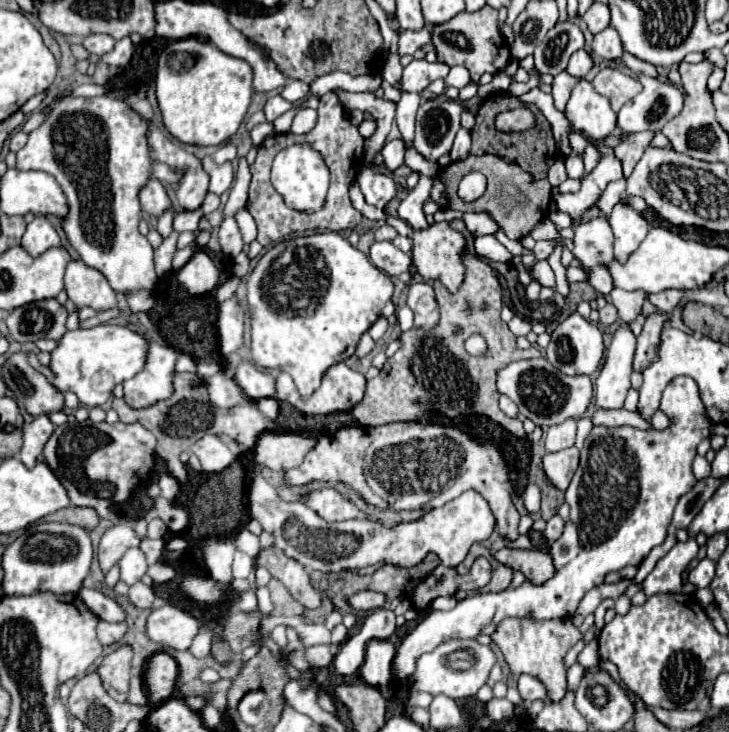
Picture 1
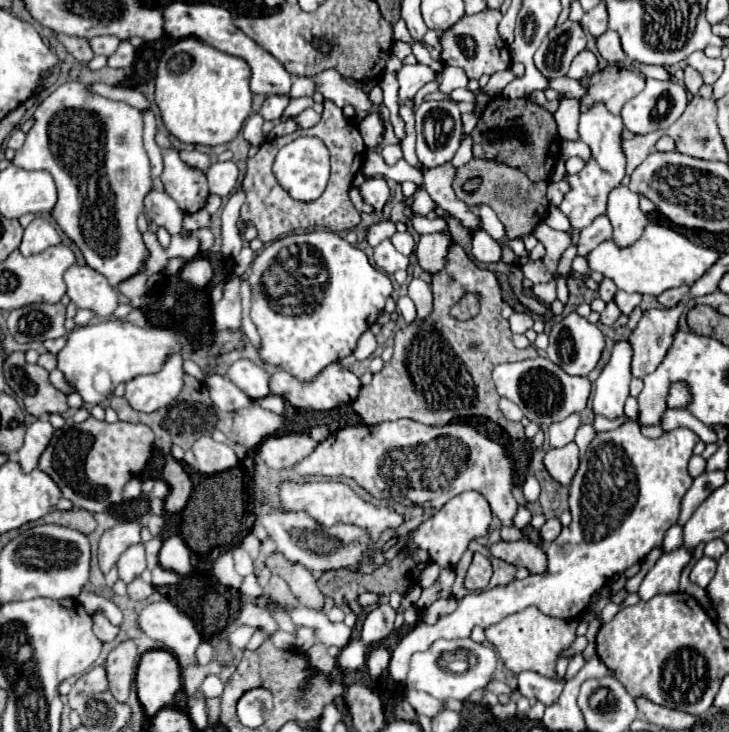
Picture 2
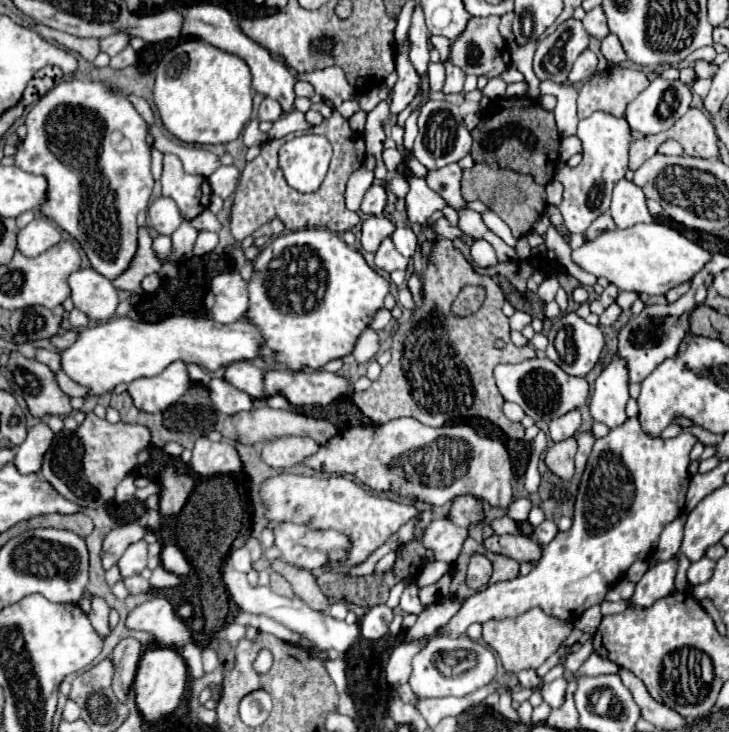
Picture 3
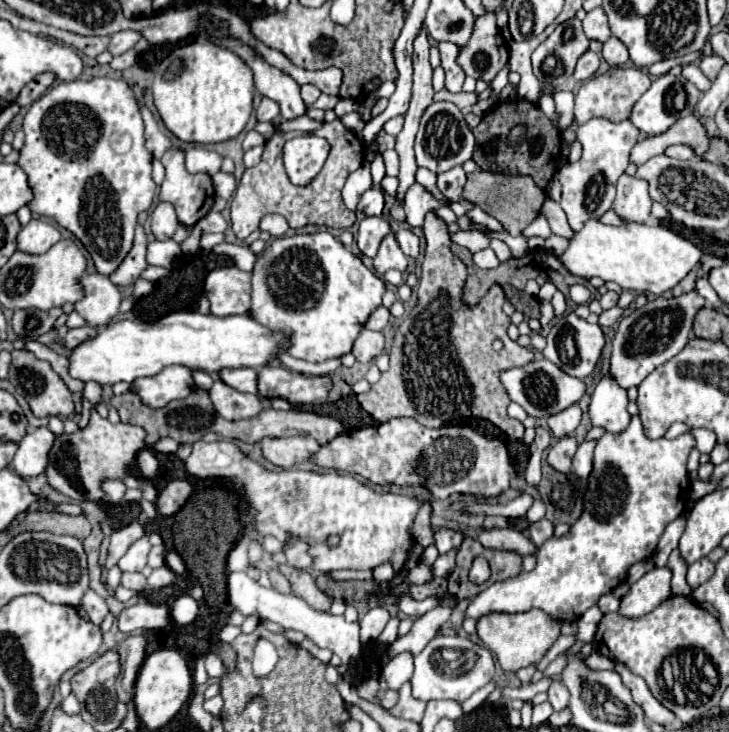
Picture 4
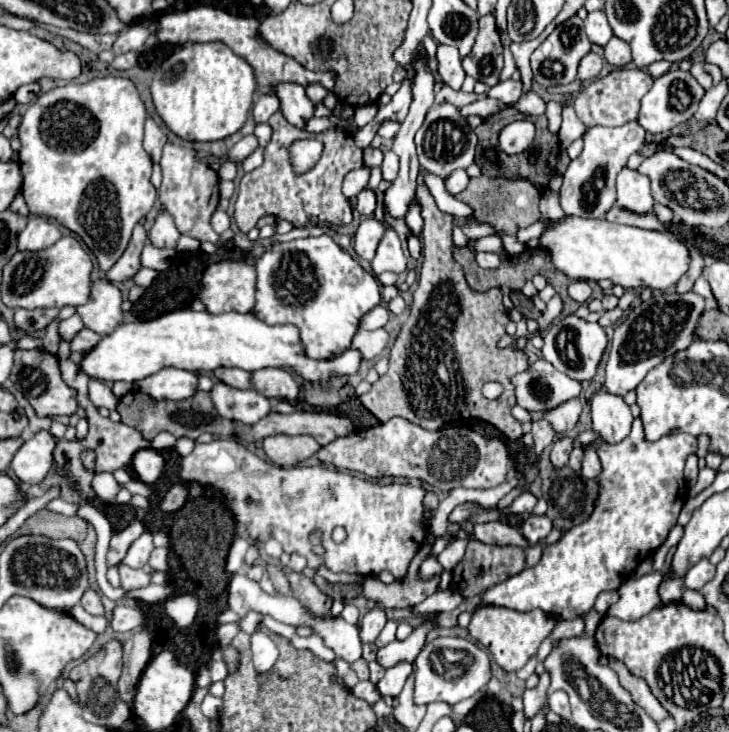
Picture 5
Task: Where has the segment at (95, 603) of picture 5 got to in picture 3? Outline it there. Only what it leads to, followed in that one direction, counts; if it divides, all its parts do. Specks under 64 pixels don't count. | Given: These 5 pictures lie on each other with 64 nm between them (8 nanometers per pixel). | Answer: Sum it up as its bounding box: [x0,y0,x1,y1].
[88,596,112,638]

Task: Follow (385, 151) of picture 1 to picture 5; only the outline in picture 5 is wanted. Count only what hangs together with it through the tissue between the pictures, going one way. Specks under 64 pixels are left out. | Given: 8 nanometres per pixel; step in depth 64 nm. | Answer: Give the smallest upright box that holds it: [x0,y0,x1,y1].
[382,150,398,180]

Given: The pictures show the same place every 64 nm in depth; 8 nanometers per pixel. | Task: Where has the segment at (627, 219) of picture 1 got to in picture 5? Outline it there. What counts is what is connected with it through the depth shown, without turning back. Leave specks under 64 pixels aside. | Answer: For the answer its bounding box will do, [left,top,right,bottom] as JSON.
[616,168,654,214]

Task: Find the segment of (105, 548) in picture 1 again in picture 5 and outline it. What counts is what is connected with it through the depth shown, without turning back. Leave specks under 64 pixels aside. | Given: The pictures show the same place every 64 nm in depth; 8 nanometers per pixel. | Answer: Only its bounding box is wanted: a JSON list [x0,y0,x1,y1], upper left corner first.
[108,520,144,566]

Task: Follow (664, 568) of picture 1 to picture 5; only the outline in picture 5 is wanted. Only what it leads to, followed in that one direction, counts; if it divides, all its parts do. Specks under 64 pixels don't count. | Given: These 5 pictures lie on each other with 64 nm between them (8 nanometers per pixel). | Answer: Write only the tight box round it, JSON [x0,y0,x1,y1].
[606,572,666,620]

